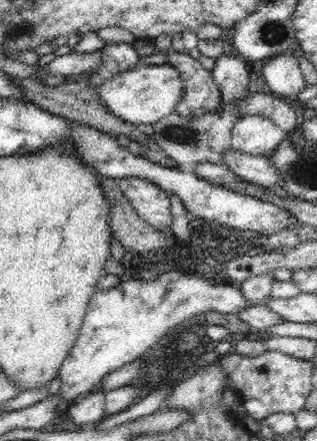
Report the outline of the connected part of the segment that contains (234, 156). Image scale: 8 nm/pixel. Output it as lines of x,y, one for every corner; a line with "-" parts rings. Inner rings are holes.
235,149
223,151
223,163
243,180
263,187
282,185
281,174
264,156
250,156

